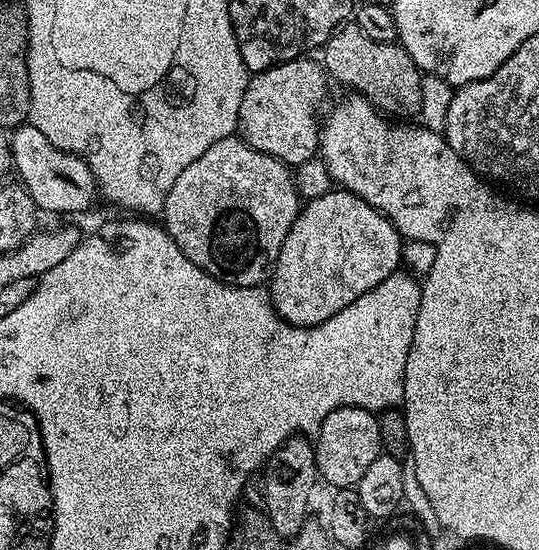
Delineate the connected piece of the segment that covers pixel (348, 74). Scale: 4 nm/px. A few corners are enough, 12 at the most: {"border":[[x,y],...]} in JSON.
{"border":[[344,23],[321,47],[334,84],[388,118],[418,114],[424,74],[402,45]]}

